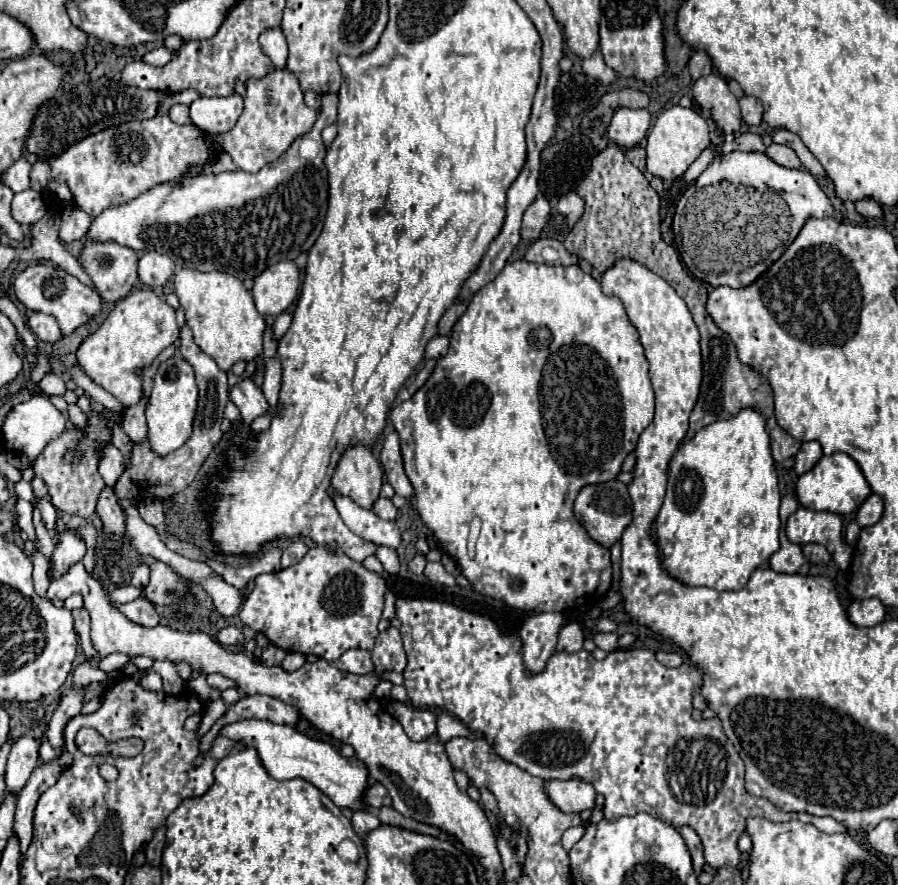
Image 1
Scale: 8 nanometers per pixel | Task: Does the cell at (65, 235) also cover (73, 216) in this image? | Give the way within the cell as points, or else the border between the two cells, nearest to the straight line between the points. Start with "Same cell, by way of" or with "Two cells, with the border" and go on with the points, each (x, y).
Same cell, by way of (70, 226)

